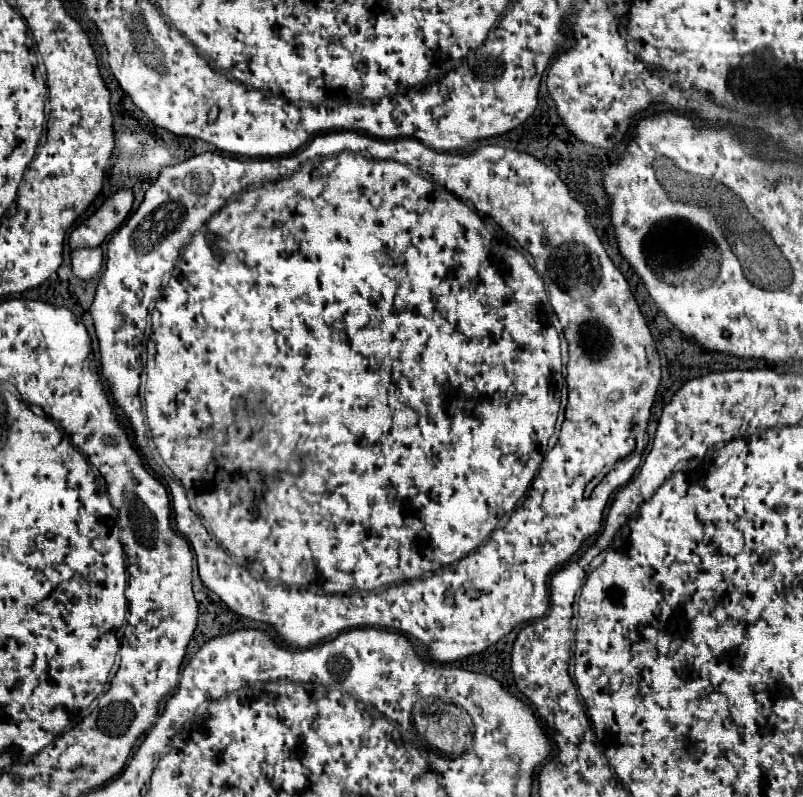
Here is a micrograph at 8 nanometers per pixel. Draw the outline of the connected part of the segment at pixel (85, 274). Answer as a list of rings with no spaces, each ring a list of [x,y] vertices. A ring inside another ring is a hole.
[[[83,248],[83,250],[75,250],[71,254],[71,262],[73,262],[73,274],[79,280],[91,280],[99,274],[101,264],[103,264],[103,254],[101,248]]]

